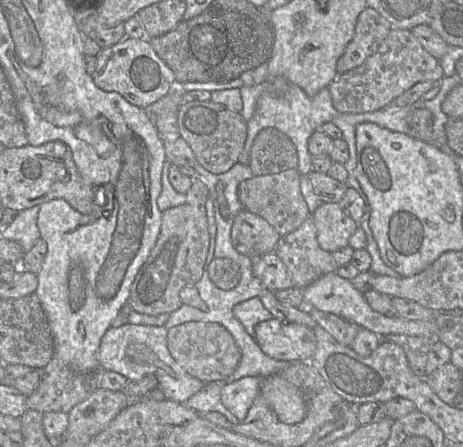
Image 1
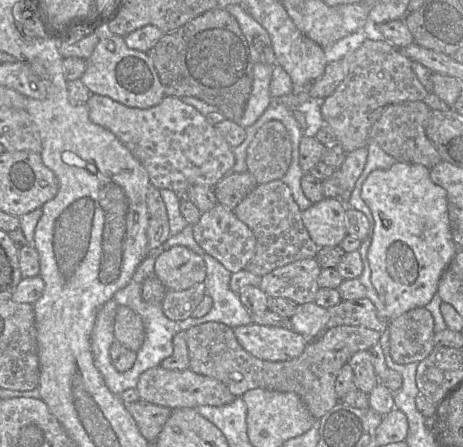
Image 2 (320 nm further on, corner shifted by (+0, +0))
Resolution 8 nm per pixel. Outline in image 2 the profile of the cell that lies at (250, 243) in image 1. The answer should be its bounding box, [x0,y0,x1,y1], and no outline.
[193,203,256,273]

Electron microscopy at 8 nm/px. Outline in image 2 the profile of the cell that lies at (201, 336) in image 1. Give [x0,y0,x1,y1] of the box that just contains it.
[186,322,380,420]

